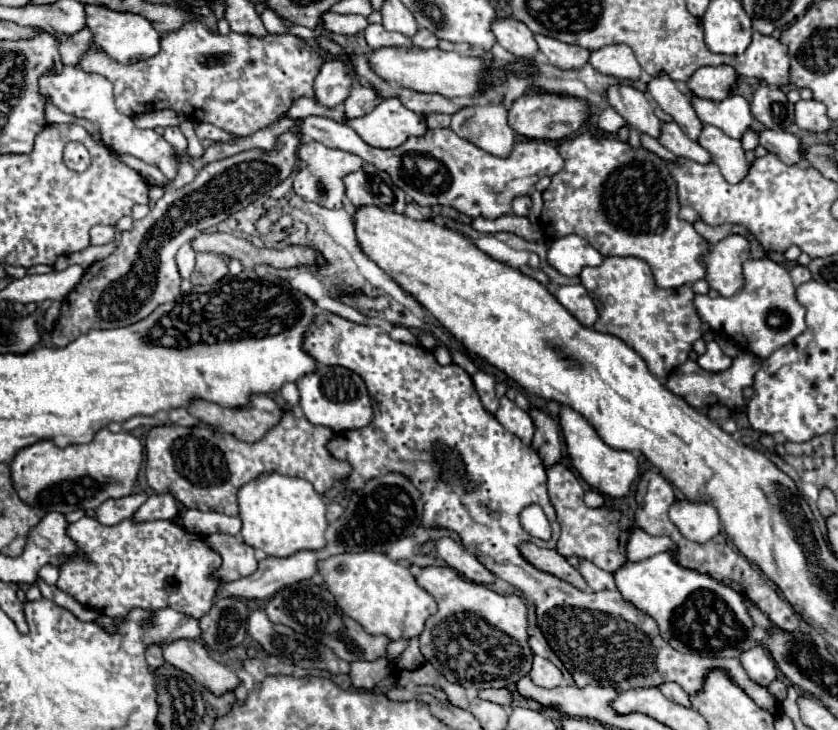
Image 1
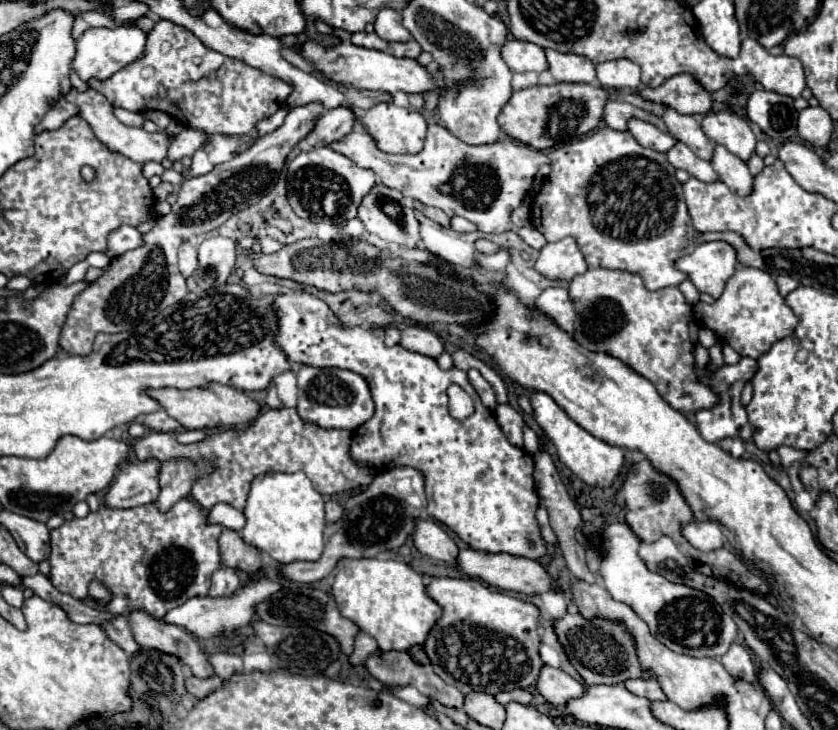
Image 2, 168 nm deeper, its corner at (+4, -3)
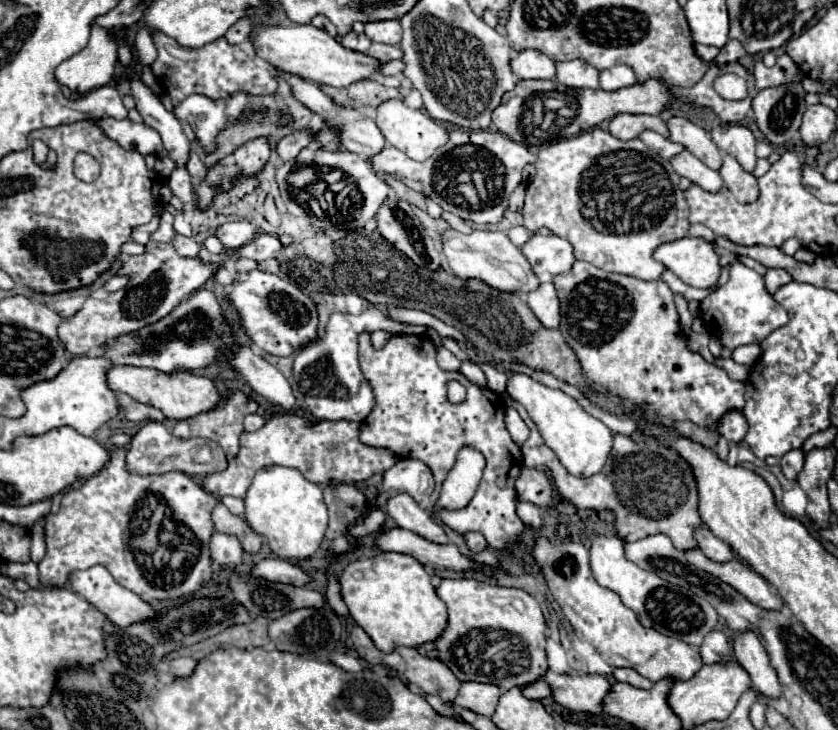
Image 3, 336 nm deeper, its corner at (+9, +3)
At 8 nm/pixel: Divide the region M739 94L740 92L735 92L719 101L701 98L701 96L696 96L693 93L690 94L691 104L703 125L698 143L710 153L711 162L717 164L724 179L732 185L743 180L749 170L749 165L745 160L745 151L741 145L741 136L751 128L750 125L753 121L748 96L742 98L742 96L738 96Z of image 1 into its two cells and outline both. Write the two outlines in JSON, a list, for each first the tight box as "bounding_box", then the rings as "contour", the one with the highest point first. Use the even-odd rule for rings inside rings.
[{"bounding_box":[691,92,753,139],"contour":[[[735,92],[724,100],[709,100],[691,93],[691,104],[702,121],[702,125],[712,125],[720,128],[727,136],[741,139],[744,132],[749,130],[753,121],[753,114],[749,98],[738,96]]]},{"bounding_box":[698,124,749,184],"contour":[[[706,124],[700,131],[698,143],[710,153],[711,162],[717,164],[729,184],[738,184],[747,175],[749,165],[745,160],[741,139],[727,136],[720,128]]]}]

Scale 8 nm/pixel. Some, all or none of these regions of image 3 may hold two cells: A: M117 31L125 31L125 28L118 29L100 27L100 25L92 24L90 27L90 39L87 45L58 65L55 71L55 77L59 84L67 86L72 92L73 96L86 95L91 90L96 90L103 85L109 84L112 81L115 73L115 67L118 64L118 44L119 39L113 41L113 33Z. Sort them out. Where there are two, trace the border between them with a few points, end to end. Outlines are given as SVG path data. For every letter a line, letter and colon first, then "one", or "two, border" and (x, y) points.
A: one

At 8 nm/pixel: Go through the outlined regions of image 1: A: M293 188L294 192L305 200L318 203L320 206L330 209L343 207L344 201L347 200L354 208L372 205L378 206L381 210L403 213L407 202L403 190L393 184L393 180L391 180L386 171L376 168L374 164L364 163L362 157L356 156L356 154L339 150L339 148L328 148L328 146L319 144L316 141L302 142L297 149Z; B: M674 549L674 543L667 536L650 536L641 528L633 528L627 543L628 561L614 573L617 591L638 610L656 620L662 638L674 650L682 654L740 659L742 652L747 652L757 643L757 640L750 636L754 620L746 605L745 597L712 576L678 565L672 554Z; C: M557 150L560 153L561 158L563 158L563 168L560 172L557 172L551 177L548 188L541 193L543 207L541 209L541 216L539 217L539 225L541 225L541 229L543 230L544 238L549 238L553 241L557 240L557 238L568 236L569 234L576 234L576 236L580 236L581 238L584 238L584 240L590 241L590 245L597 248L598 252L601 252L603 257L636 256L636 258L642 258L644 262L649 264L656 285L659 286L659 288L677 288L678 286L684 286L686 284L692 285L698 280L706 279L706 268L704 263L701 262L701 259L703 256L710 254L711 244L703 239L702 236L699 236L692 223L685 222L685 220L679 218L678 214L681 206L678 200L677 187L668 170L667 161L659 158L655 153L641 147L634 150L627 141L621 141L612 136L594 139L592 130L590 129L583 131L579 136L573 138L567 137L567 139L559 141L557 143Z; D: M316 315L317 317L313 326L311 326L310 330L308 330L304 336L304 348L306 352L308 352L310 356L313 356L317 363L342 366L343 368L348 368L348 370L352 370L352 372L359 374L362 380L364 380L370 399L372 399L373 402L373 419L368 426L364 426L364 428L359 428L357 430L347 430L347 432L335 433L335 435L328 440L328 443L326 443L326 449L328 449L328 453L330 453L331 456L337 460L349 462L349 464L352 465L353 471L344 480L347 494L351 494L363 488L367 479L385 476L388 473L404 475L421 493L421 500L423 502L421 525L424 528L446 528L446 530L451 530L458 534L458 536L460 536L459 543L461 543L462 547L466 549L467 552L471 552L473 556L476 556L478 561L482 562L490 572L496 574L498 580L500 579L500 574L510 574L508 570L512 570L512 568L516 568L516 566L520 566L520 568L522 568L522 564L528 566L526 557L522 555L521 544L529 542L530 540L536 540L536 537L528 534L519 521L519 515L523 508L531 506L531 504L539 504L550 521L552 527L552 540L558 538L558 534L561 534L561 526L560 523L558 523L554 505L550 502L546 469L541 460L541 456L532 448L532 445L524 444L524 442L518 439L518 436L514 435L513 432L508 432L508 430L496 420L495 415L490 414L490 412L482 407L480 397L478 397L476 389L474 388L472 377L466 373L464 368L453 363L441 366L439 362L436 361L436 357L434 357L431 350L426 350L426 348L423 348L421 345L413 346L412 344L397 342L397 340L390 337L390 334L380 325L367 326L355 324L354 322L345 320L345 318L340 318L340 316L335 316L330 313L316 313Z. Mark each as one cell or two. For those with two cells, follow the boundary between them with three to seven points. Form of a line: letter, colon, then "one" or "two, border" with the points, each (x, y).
A: two, border (364, 164), (349, 173), (342, 180), (346, 199)
B: two, border (671, 552), (661, 551), (639, 561), (628, 561)
C: one
D: one

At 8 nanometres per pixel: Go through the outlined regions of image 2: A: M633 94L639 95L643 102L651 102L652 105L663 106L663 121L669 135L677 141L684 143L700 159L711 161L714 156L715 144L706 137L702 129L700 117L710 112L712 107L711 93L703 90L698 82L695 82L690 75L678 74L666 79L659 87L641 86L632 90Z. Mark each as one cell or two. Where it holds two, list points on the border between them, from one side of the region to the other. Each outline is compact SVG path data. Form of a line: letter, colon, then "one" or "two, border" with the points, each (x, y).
A: two, border (663, 107), (669, 106), (679, 113), (692, 114), (698, 117)

